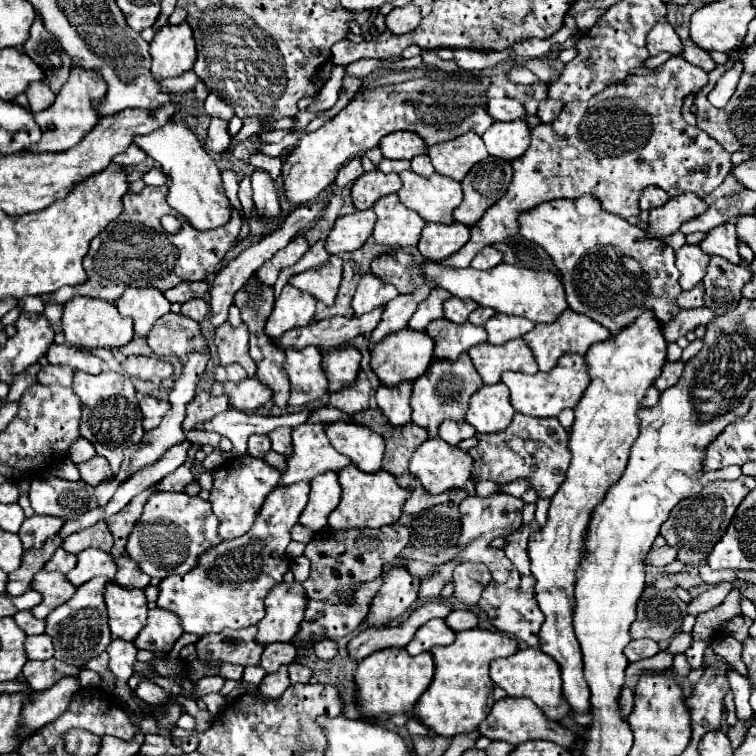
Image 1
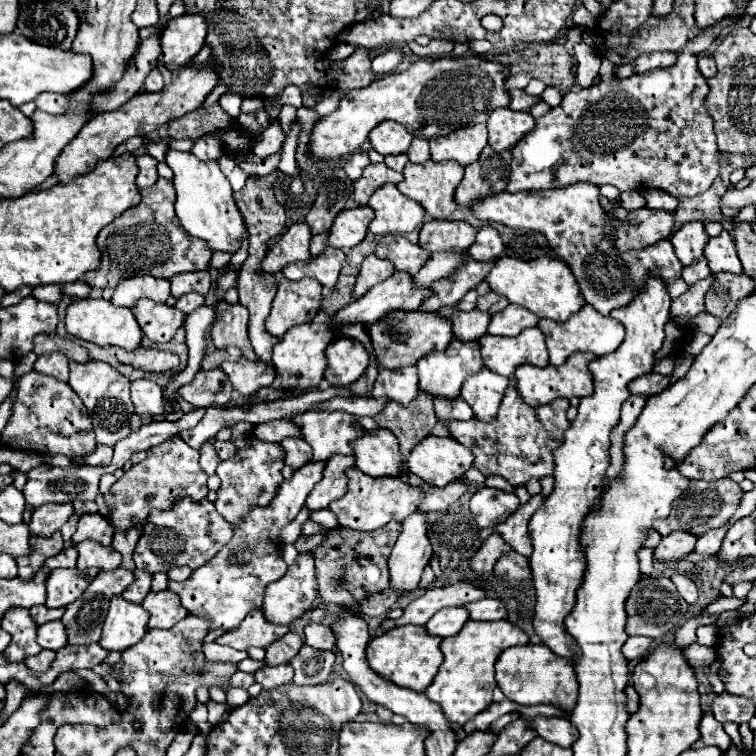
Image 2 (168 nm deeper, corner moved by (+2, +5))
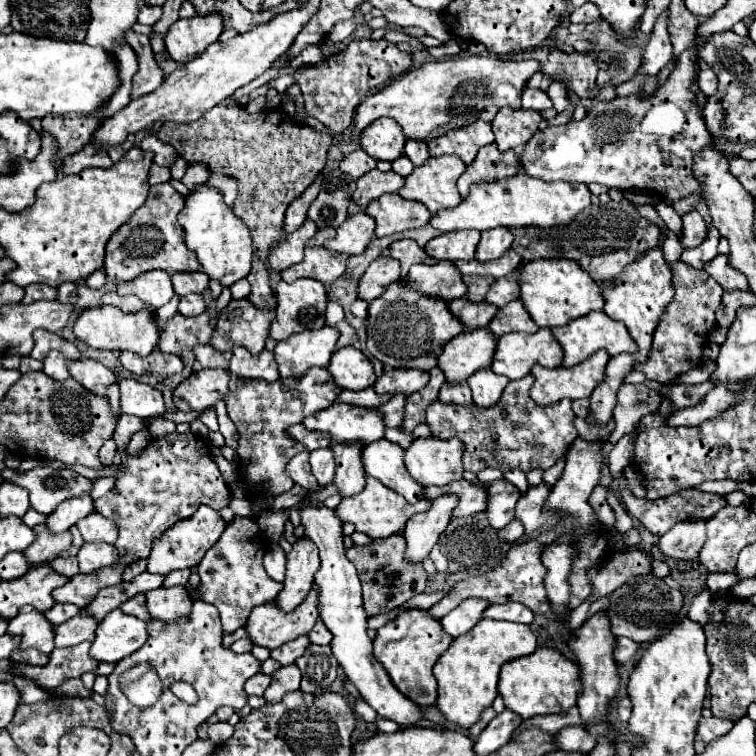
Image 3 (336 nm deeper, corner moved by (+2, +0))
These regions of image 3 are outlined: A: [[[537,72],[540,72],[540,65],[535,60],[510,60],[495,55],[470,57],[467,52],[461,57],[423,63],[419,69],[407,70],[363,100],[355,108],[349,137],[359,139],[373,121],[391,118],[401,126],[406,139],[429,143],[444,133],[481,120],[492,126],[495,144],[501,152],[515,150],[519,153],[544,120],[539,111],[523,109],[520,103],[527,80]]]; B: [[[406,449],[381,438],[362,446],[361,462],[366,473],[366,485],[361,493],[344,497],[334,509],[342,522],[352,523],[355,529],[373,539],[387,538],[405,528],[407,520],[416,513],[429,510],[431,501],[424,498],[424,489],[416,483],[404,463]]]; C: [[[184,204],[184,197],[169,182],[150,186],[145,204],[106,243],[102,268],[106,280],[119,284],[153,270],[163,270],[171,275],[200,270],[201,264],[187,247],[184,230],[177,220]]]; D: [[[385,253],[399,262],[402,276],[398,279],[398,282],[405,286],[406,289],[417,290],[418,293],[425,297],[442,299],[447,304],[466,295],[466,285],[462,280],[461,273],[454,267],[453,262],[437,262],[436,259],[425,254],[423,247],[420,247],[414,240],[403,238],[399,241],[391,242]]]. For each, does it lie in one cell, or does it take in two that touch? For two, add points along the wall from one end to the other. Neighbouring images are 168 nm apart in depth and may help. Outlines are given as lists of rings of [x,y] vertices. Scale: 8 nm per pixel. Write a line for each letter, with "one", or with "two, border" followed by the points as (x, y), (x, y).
A: two, border (521, 108), (504, 106), (492, 118), (490, 124)
B: two, border (366, 476), (373, 476), (410, 502), (423, 498)
C: one
D: two, border (437, 262), (434, 264), (415, 263), (407, 274), (402, 276)

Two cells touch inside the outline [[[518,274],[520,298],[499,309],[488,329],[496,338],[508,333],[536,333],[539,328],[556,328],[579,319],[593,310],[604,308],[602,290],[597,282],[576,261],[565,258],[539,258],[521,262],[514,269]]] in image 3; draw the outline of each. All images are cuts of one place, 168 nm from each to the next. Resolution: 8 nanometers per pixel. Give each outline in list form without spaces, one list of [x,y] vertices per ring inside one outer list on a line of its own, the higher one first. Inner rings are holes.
[[[539,258],[521,262],[514,269],[518,274],[520,300],[539,328],[556,328],[579,319],[593,310],[604,308],[602,290],[597,282],[576,261],[565,258]]]
[[[518,298],[497,311],[488,329],[498,338],[514,332],[536,333],[539,326],[534,323],[533,318],[525,310],[523,302]]]

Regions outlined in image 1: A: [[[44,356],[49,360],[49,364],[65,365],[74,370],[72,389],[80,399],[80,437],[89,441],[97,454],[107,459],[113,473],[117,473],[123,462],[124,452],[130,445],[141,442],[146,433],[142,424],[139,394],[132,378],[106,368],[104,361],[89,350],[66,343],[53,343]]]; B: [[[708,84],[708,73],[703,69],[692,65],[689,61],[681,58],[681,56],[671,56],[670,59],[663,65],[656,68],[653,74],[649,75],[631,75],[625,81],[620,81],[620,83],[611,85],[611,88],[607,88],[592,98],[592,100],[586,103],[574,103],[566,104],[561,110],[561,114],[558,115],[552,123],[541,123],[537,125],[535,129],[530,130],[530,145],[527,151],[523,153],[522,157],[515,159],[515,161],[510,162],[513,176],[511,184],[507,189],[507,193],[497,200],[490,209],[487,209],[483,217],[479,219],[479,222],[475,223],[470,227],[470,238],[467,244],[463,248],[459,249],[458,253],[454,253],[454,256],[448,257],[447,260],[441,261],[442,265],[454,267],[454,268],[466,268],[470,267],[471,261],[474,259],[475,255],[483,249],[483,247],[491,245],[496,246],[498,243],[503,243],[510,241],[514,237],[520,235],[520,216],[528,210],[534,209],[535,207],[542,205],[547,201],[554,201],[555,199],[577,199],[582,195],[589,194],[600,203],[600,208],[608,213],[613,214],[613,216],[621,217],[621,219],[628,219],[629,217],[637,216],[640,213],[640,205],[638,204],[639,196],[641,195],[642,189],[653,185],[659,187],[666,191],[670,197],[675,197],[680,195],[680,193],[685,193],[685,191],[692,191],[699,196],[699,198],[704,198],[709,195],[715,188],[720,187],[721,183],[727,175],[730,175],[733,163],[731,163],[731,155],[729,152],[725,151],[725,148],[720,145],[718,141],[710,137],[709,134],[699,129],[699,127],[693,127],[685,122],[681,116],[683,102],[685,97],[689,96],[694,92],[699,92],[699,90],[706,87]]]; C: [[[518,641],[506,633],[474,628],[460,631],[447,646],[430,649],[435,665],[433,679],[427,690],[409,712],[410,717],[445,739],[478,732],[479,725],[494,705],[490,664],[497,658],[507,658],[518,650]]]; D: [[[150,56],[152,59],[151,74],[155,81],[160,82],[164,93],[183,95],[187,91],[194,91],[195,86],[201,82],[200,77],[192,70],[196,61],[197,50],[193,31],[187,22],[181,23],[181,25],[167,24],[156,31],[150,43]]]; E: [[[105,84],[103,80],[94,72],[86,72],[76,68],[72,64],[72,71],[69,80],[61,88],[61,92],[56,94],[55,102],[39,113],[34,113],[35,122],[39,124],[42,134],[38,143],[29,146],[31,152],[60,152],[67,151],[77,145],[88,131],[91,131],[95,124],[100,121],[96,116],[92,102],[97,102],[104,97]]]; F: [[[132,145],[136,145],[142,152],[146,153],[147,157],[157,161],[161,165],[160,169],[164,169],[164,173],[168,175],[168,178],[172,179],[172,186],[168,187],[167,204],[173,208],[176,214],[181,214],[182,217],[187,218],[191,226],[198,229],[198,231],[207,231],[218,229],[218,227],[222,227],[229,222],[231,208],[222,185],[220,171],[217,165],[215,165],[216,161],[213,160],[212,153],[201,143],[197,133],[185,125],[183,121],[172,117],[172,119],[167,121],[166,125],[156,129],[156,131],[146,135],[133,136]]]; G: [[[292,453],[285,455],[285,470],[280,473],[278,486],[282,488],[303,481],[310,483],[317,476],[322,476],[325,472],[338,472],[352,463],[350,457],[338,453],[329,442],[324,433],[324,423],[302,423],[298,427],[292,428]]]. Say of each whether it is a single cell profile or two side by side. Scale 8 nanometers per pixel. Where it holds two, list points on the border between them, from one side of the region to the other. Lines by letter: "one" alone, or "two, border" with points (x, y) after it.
A: two, border (105, 367), (101, 372), (95, 374), (87, 373), (83, 370), (74, 371)
B: one
C: one
D: two, border (191, 70), (189, 69), (175, 77), (167, 77), (160, 82)
E: one
F: one
G: one

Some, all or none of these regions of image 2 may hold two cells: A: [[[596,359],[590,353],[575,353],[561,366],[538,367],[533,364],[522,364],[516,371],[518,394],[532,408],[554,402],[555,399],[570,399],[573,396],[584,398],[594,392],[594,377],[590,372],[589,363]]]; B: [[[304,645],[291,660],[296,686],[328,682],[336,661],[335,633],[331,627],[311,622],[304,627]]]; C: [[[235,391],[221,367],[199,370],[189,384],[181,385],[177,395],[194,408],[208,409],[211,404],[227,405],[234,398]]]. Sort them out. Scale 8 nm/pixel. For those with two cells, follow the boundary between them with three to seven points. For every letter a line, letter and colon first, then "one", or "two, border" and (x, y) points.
A: one
B: two, border (304, 644), (306, 643), (319, 649), (334, 650)
C: one

